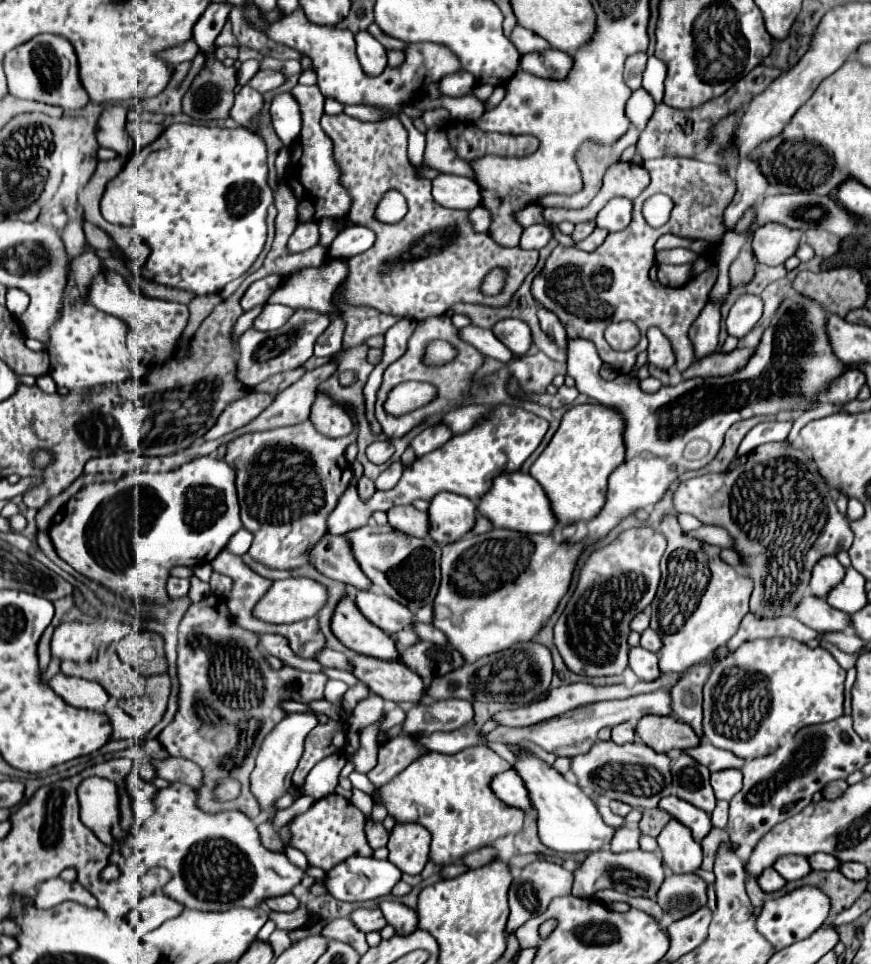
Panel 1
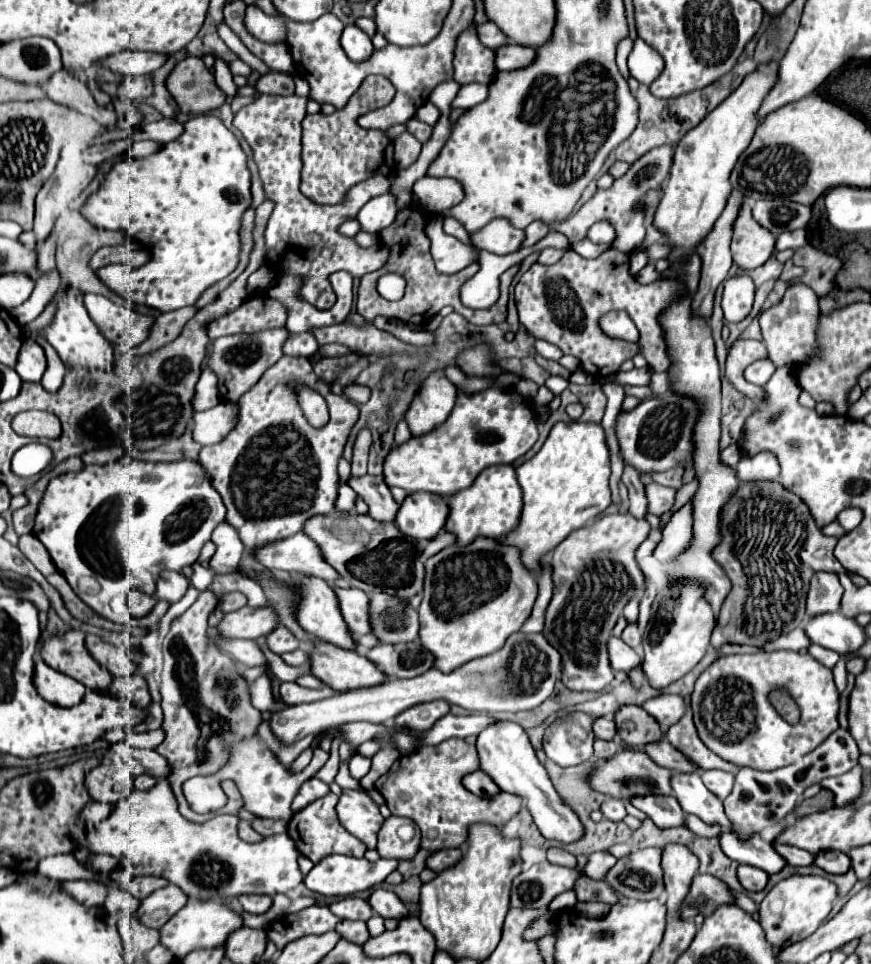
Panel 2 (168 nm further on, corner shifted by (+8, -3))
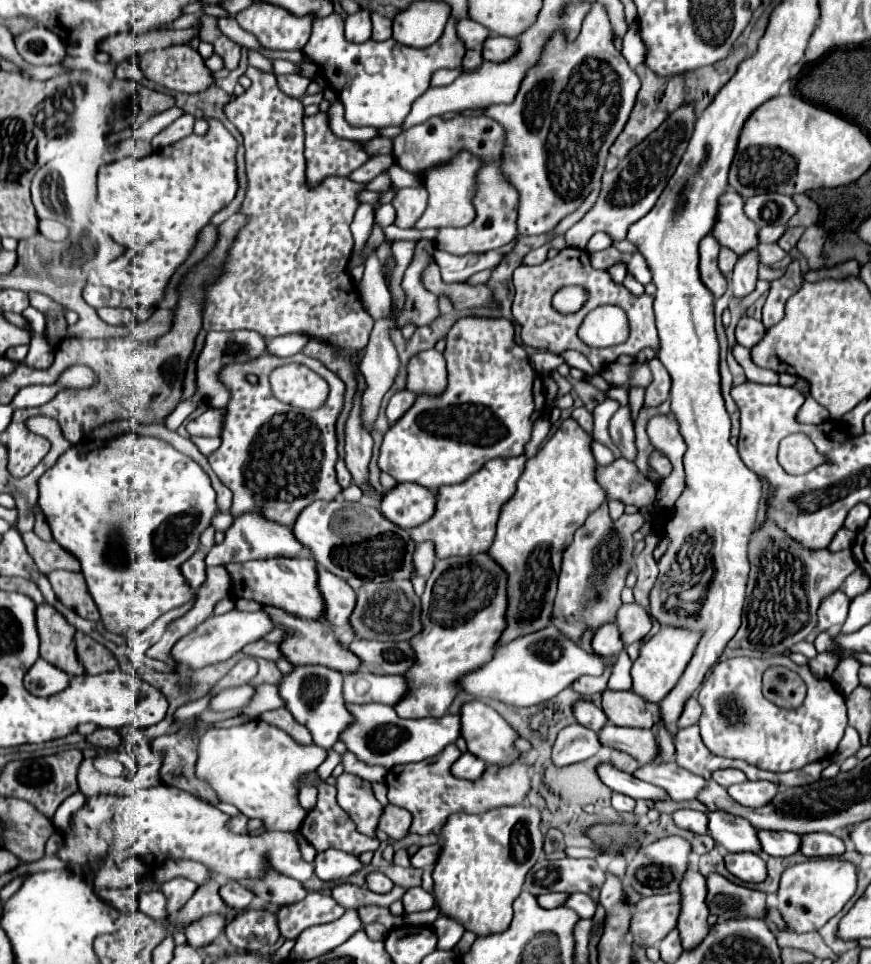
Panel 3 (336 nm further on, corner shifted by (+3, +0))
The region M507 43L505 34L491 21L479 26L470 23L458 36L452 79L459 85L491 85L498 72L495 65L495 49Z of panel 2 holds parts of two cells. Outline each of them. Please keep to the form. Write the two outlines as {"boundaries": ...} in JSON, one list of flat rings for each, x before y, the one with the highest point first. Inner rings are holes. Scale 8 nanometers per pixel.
{"boundaries":[[[491,21,488,23,483,23,474,25,475,31,481,44,486,45,487,48,492,48,495,50,508,43,507,37,505,34,499,30,499,27,494,25]],[[470,23,456,43,453,80,459,85,481,83,491,85,497,75,495,50,479,41,474,23]]]}

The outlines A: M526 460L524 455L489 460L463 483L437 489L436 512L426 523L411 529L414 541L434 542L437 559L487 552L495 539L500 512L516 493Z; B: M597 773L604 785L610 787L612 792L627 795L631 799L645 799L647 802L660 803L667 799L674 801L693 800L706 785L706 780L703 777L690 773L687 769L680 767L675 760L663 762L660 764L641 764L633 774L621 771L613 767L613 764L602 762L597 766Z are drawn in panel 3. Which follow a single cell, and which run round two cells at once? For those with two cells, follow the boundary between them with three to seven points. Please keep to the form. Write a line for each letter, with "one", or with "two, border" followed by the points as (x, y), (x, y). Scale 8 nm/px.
A: one
B: two, border (633, 773), (640, 780), (650, 782), (662, 788), (669, 798)

